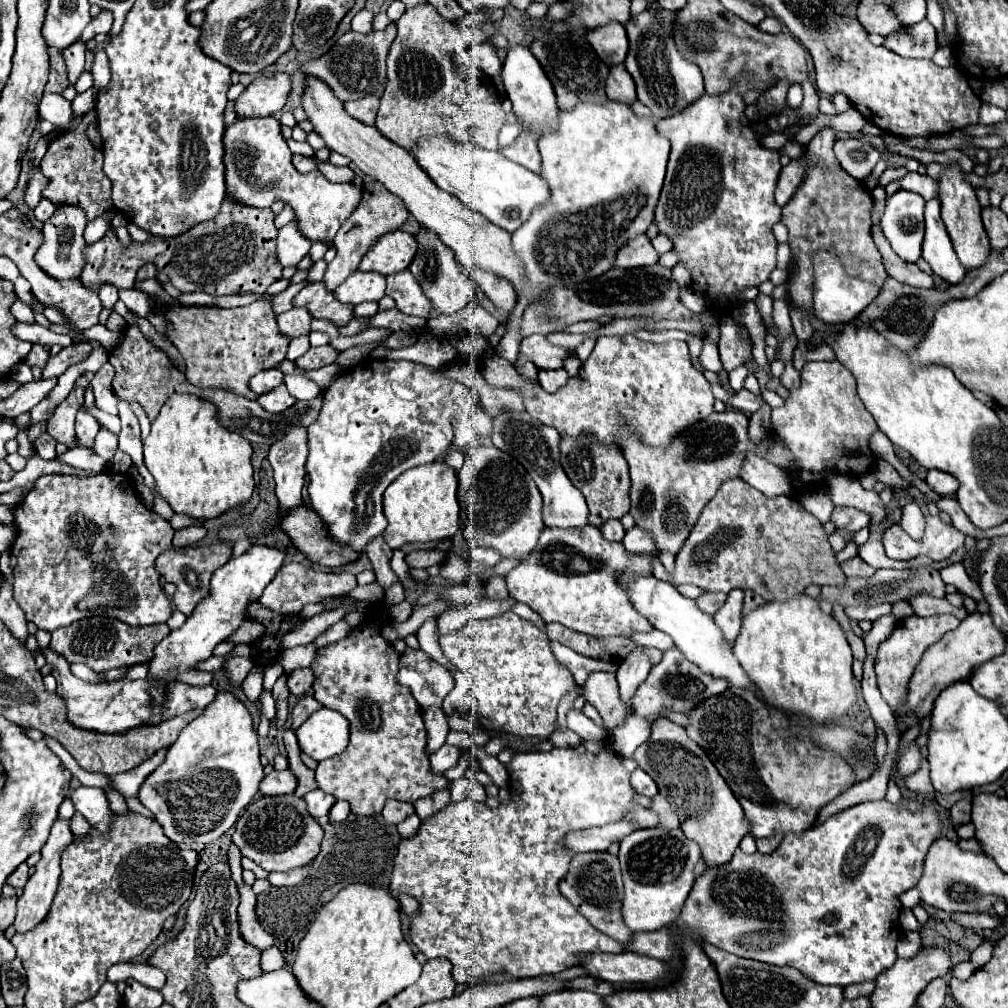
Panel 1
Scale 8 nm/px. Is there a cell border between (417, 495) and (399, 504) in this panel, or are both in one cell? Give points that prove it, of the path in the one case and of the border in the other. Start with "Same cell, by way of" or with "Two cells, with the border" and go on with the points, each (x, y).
Same cell, by way of (405, 503)

